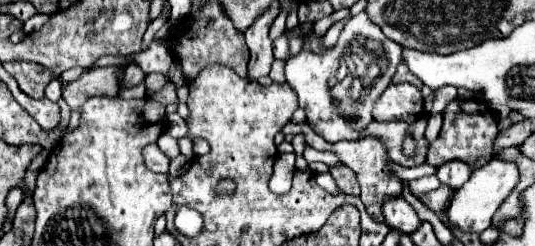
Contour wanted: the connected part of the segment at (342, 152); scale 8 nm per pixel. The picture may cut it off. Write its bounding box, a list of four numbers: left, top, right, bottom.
[281,122,403,222]

